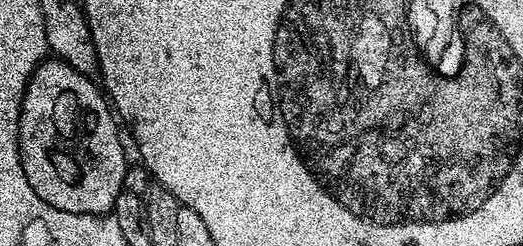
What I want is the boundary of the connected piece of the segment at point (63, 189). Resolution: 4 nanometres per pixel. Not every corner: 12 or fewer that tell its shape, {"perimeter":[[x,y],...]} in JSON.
{"perimeter":[[56,57],[27,82],[19,160],[33,193],[105,215],[125,185],[117,115]]}

